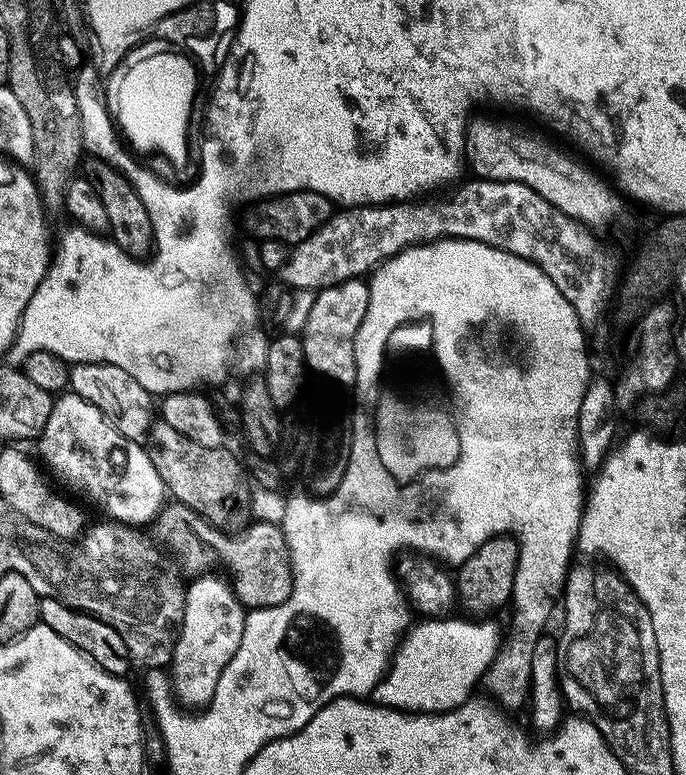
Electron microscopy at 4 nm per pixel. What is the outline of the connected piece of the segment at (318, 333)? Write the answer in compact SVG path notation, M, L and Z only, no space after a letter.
M363 279L347 280L315 293L308 317L303 320L304 362L309 373L341 380L346 386L355 382L354 338L366 318L370 302L367 283Z

